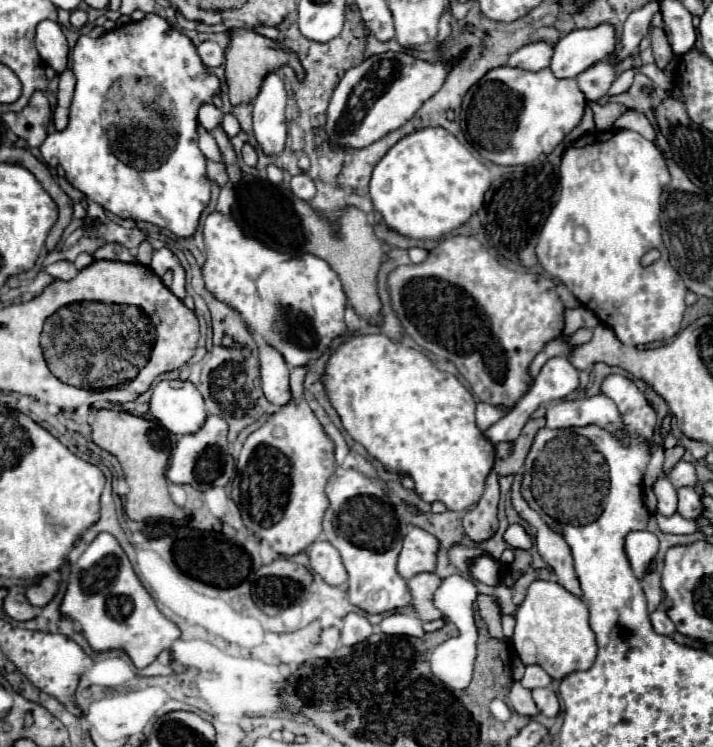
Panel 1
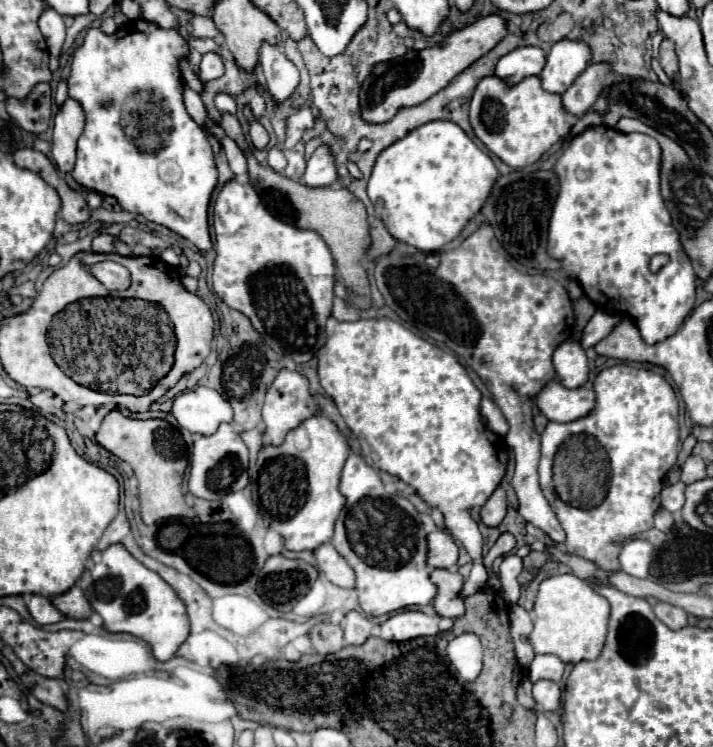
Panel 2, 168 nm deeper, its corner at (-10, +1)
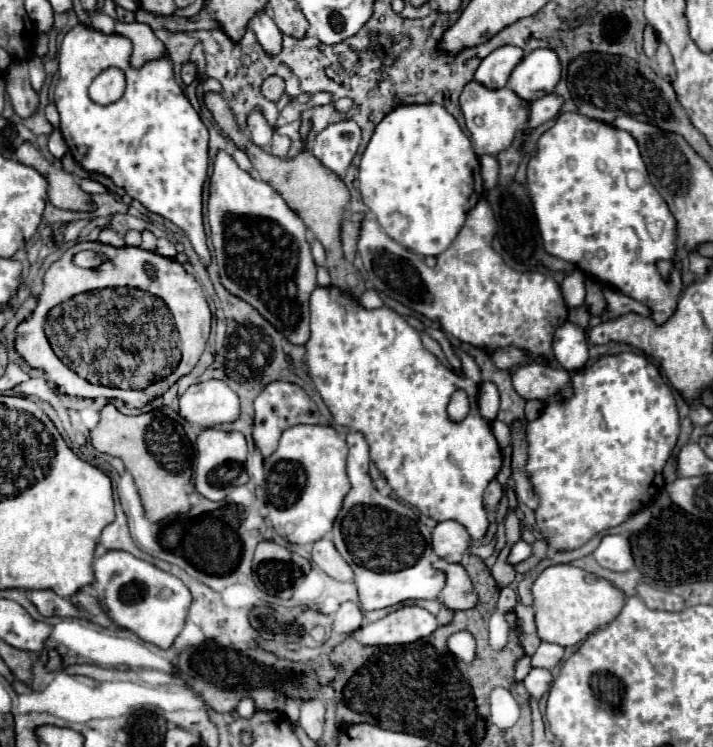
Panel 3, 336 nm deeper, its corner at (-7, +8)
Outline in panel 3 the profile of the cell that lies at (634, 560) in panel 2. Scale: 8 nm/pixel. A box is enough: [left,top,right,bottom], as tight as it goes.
[593,535,633,571]

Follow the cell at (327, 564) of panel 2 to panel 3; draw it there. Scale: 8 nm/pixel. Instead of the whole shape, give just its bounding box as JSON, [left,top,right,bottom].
[313,537,353,581]

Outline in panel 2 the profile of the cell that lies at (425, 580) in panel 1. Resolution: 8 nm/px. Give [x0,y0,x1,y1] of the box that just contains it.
[430,570,464,618]

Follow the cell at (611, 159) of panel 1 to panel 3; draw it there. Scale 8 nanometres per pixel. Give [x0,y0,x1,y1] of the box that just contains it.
[527,113,683,323]

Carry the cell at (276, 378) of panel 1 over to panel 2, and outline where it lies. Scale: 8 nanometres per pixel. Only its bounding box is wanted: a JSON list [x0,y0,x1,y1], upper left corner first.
[262,368,318,444]

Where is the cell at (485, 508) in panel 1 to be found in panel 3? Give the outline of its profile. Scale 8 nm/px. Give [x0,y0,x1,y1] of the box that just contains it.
[485,479,503,509]

